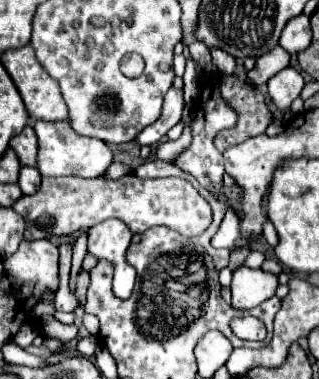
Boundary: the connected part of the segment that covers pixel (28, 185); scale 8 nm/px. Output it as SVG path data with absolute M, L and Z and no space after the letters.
M23 166L17 184L21 186L23 194L33 194L33 192L37 192L37 188L39 188L39 184L41 184L41 174L37 172L37 168Z

